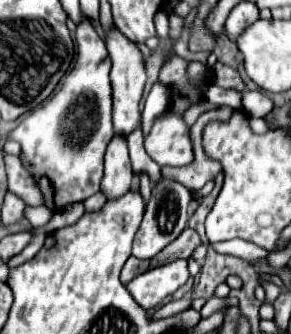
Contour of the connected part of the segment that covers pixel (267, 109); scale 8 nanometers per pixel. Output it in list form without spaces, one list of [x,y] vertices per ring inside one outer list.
[[[245,91],[245,103],[243,109],[249,117],[261,117],[265,119],[273,111],[273,101],[263,91]]]

